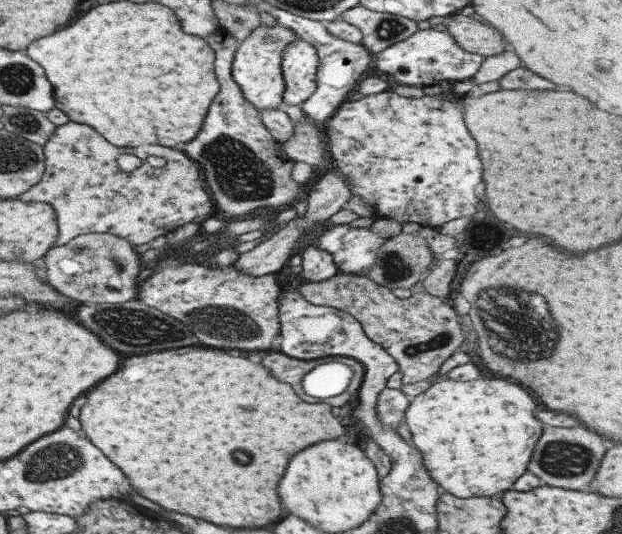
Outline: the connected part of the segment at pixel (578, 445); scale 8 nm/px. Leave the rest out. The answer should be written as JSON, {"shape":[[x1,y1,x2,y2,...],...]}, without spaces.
{"shape":[[544,427,532,457,528,461,528,471,536,475,542,485,584,491,604,455,604,441,596,435,586,431,586,427]]}

